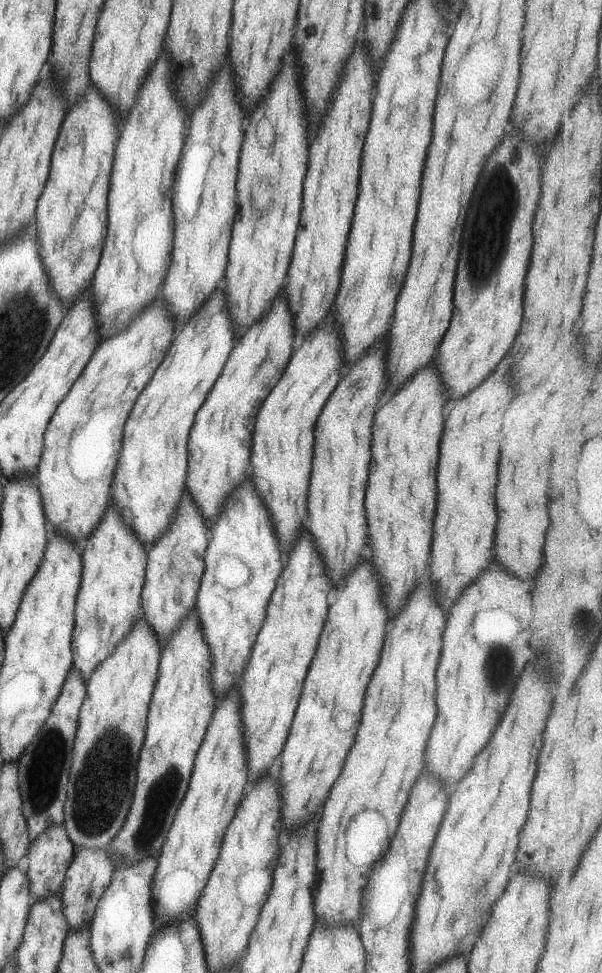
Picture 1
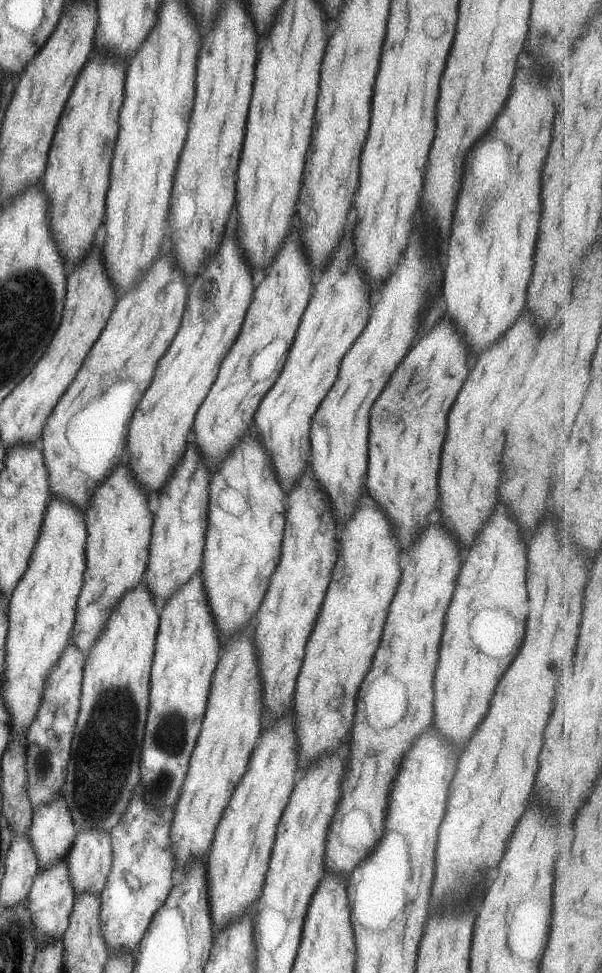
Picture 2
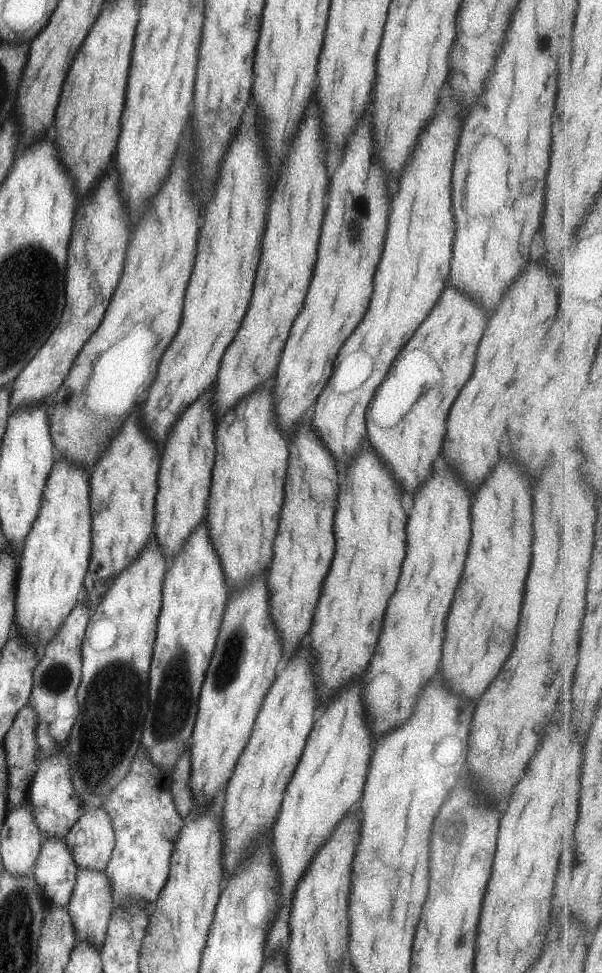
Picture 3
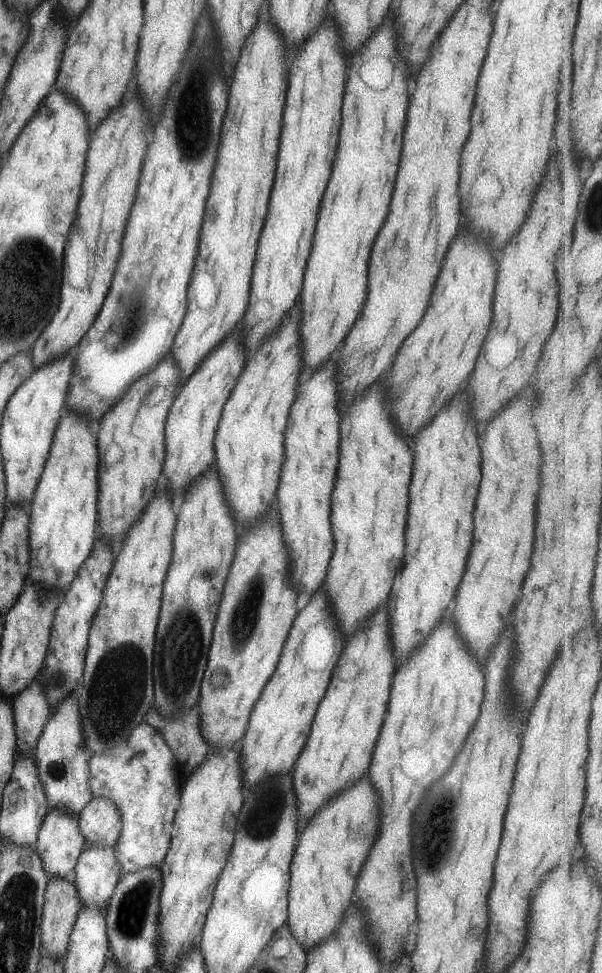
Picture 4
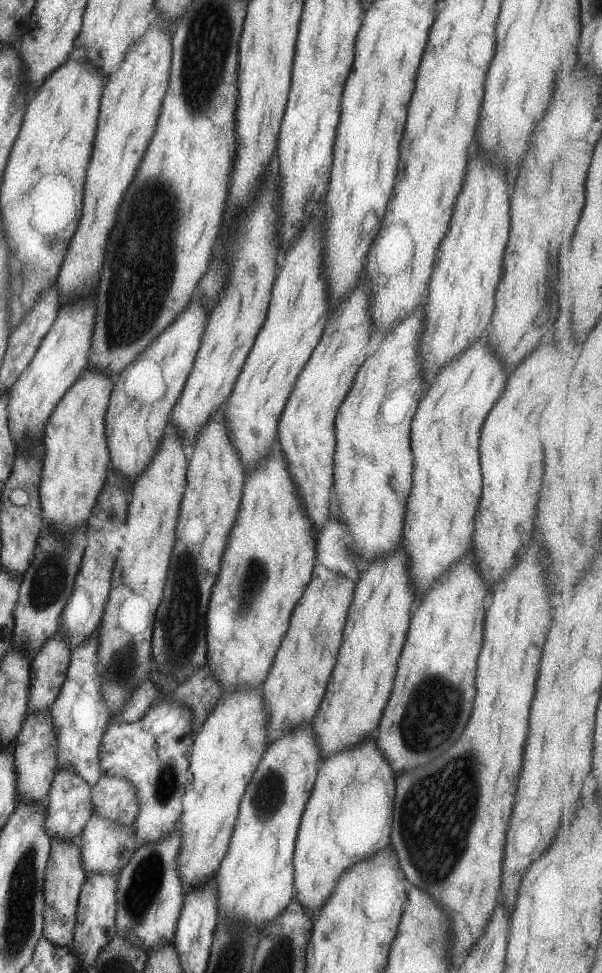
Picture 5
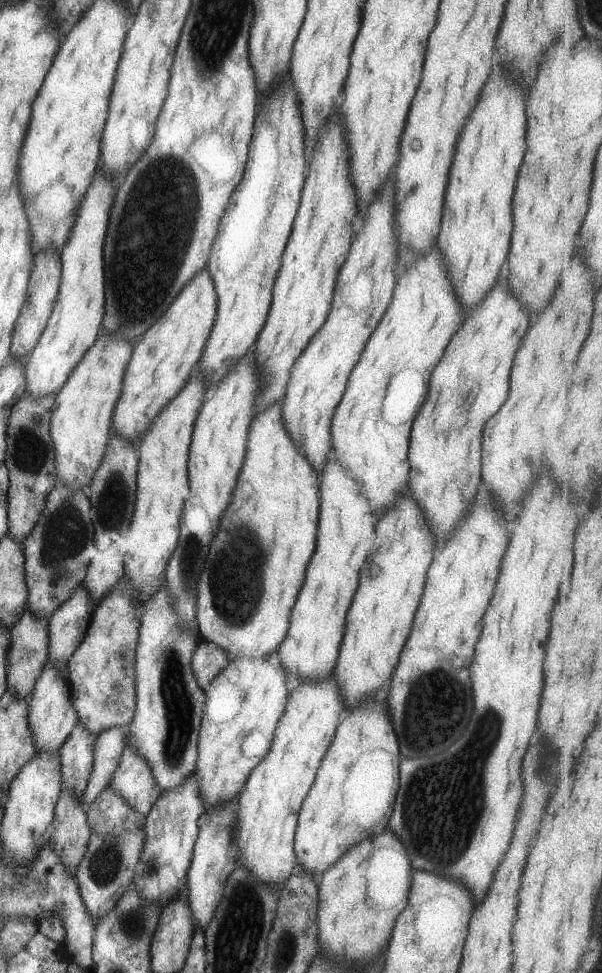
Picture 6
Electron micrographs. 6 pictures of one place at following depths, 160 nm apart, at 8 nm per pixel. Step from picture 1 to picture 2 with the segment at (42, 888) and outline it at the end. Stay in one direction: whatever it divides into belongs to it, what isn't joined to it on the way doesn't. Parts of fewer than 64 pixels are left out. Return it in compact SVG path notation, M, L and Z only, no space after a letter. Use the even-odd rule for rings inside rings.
M60 792L53 802L33 807L32 821L27 829L39 871L65 858L77 828Z

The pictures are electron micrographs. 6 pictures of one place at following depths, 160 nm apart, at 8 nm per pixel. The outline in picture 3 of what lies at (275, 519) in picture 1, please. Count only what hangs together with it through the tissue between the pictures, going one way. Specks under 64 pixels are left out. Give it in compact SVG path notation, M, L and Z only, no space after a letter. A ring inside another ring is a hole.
M363 118L347 140L341 156L343 158L339 160L329 180L329 204L321 224L313 278L303 308L289 330L289 338L283 346L272 378L271 394L274 396L276 425L285 440L309 414L312 404L330 377L337 350L355 330L367 310L371 296L371 276L381 254L387 226L385 220L389 192L385 186L383 170L379 168L377 160L373 160L375 146L369 124L365 124ZM367 158L371 158L371 162L367 162Z

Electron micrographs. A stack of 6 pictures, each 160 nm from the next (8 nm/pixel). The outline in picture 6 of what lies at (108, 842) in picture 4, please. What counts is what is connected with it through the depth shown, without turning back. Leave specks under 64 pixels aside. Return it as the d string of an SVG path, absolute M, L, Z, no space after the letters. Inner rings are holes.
M126 737L119 762L108 784L117 790L123 800L127 800L127 804L145 816L160 794L151 766L147 766Z

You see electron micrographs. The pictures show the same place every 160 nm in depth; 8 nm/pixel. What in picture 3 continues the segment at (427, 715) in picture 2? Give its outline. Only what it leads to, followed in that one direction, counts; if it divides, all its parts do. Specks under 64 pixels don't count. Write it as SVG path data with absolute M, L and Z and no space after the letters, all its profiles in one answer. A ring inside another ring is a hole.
M437 470L431 474L431 478L423 484L423 488L417 492L417 496L413 498L413 508L411 508L411 514L409 514L409 520L407 520L407 550L405 550L405 558L403 558L403 564L401 564L401 574L399 574L399 582L397 582L397 588L393 592L393 596L389 598L389 604L387 604L387 610L385 610L385 618L383 618L383 626L381 626L381 634L377 638L377 646L375 646L375 654L371 656L371 662L367 665L367 670L361 678L360 688L360 702L364 710L364 721L367 728L370 730L373 736L373 742L377 738L390 733L393 729L401 726L410 714L414 702L420 695L422 688L428 684L431 676L435 672L439 671L439 664L441 660L441 647L444 635L444 620L447 614L447 608L451 604L451 596L453 596L453 590L461 578L461 570L463 570L463 560L465 560L465 552L467 552L467 542L469 542L469 494L467 490L461 486L459 480L455 480L455 476L451 474L451 470Z

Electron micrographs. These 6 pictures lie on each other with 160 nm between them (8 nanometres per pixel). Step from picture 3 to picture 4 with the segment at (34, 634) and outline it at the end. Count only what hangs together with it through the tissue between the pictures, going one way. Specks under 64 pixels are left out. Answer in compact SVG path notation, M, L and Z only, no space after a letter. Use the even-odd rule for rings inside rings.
M65 412L56 424L32 501L26 507L29 519L27 578L48 591L67 590L97 538L98 460L95 438L89 434L87 422Z

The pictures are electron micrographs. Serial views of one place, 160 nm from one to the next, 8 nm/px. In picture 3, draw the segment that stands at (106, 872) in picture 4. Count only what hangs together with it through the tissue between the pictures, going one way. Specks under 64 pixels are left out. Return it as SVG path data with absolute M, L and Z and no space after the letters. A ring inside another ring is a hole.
M79 869L76 872L75 884L66 906L74 928L76 942L83 941L88 943L100 952L105 940L109 917L114 907L109 881L104 872Z

